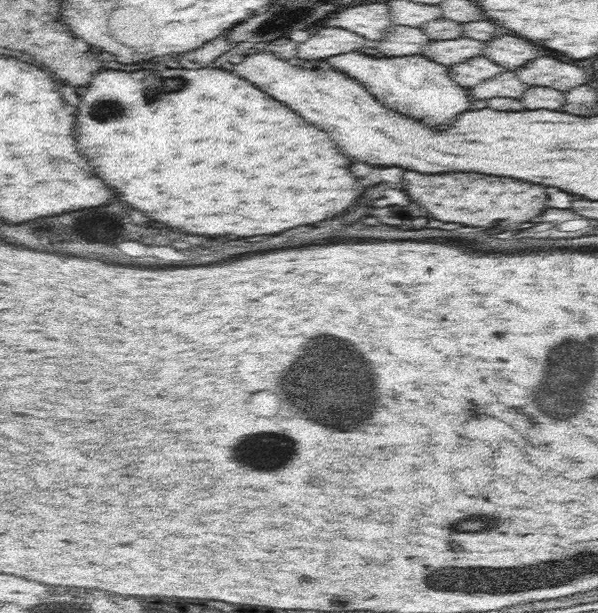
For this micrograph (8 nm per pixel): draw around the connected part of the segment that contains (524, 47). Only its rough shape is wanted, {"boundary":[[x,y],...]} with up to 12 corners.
{"boundary":[[520,36],[486,42],[484,55],[515,71],[544,54],[558,54]]}

